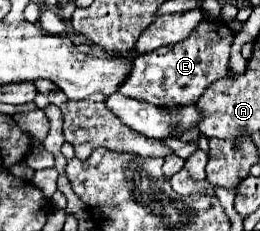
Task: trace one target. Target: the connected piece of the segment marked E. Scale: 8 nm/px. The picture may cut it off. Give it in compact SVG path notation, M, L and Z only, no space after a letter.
M201 20L199 26L189 34L189 38L173 46L163 46L149 54L135 56L131 74L127 74L127 80L119 86L119 92L129 98L143 100L155 106L173 108L181 104L195 104L209 84L231 76L229 68L231 44L233 44L233 32L229 26L219 22L219 34L217 34L215 20Z

